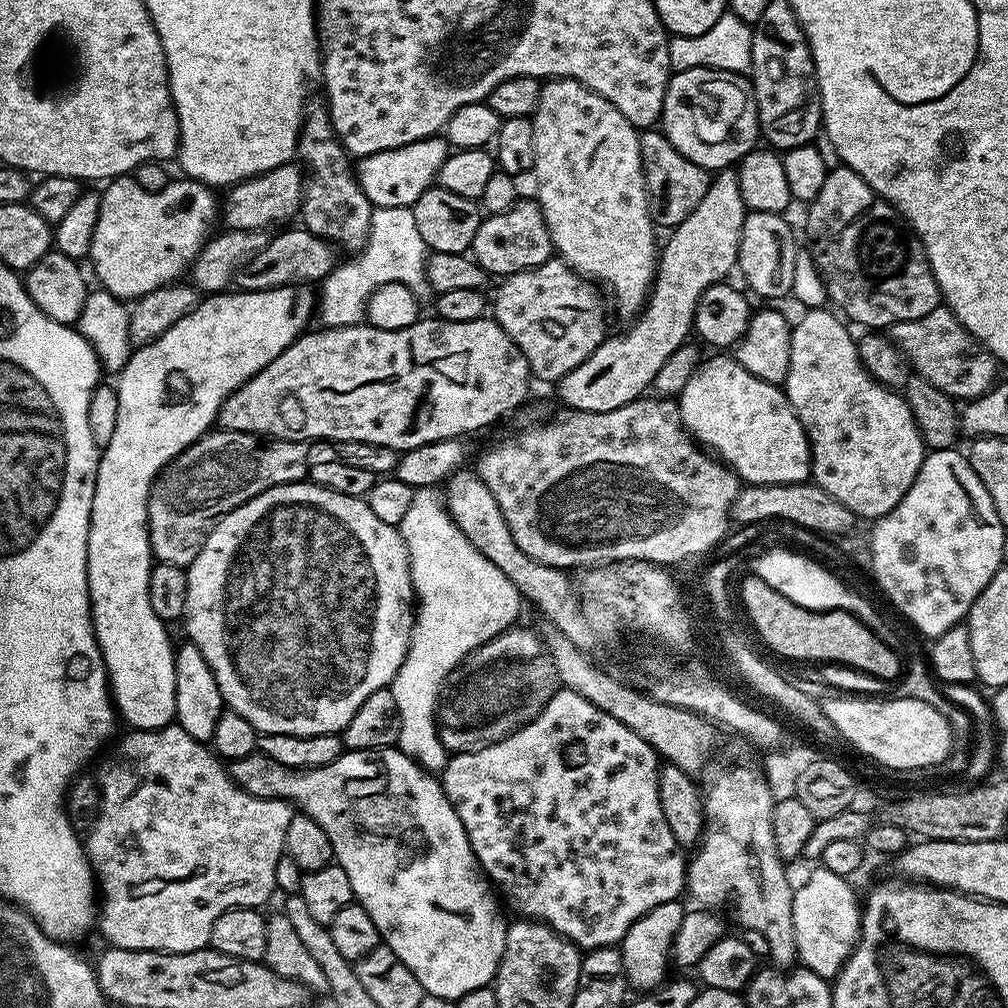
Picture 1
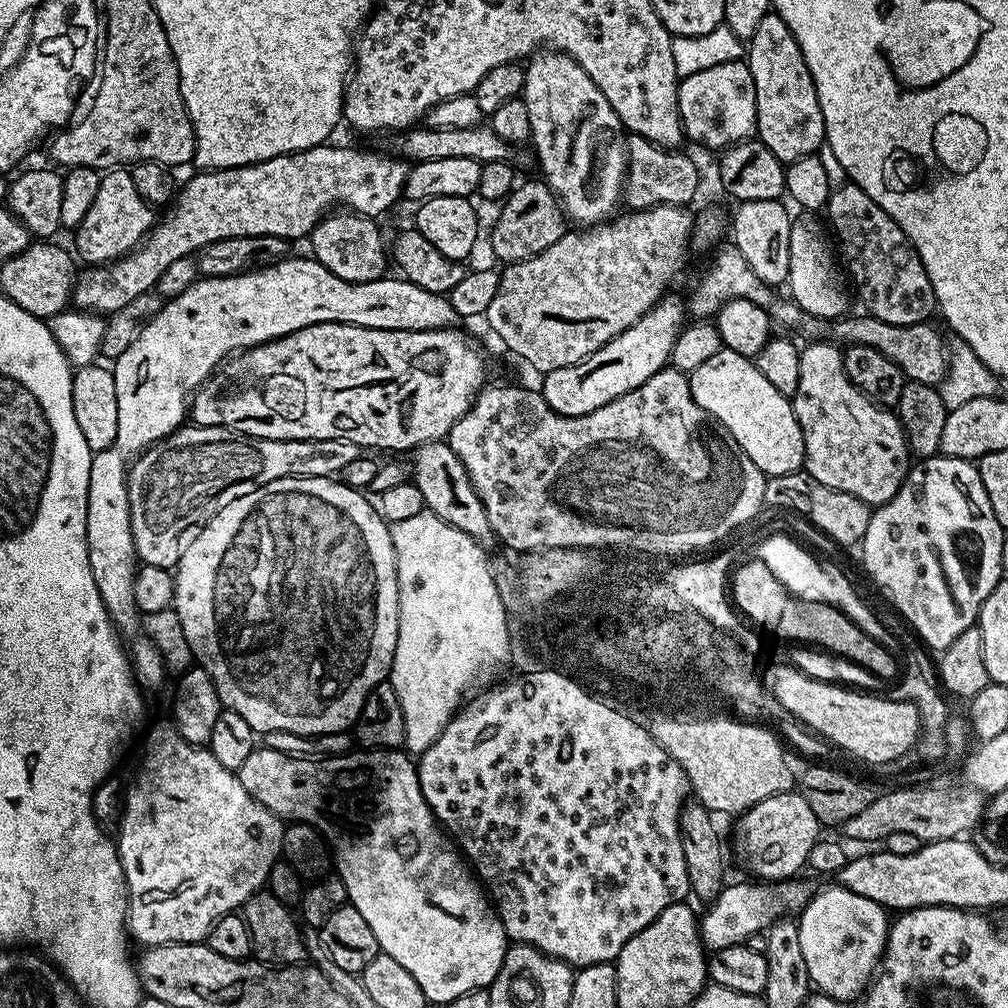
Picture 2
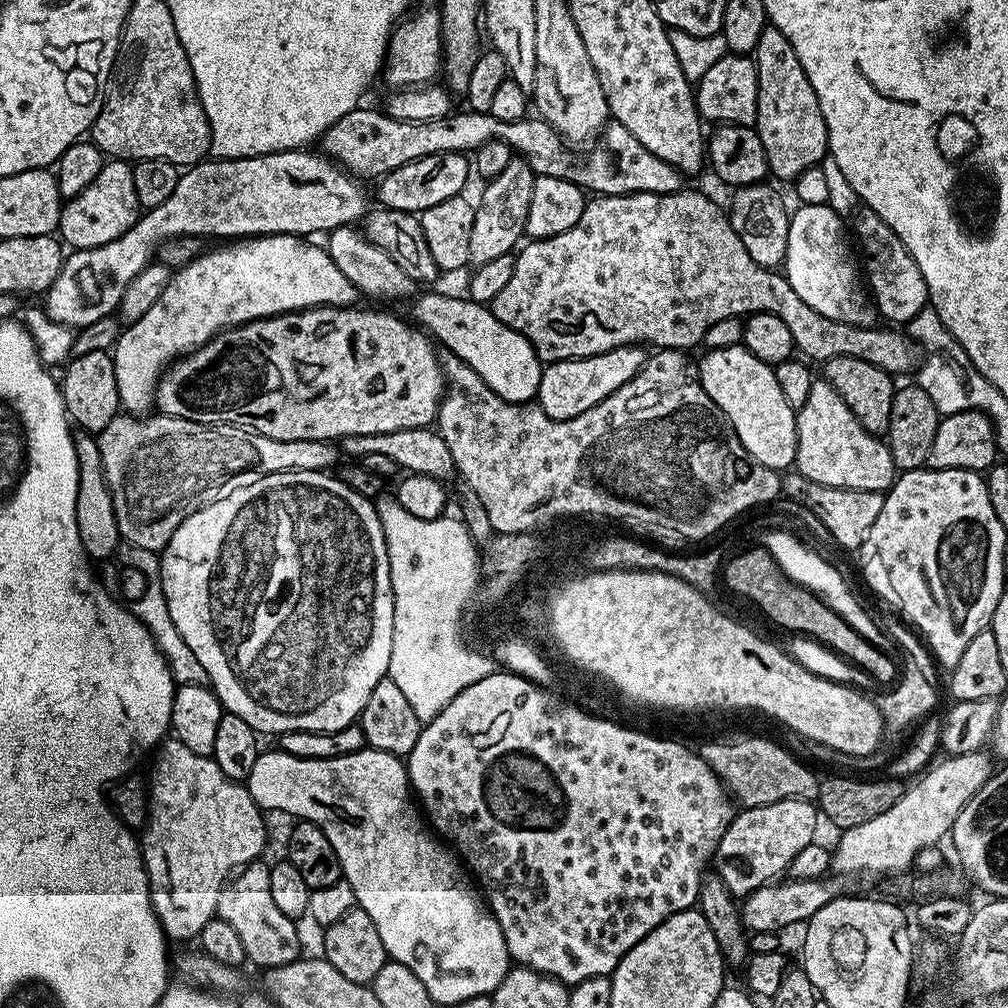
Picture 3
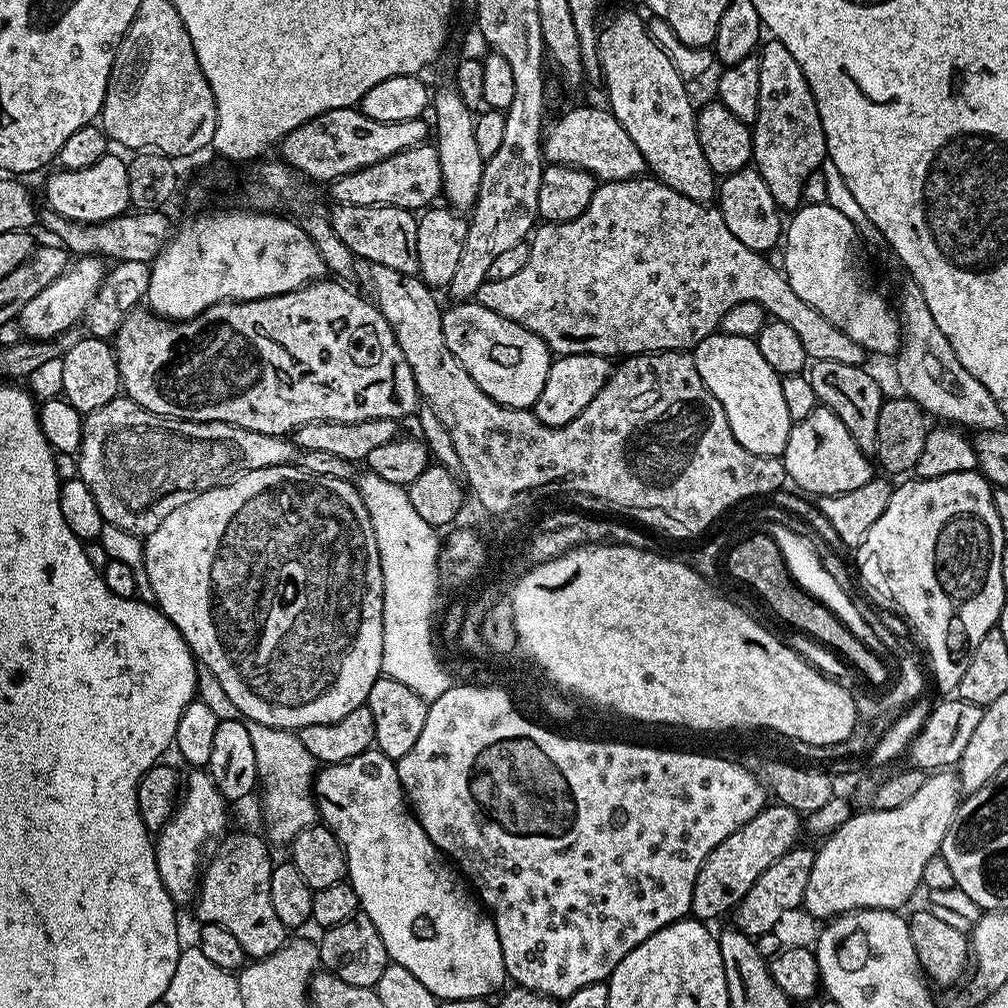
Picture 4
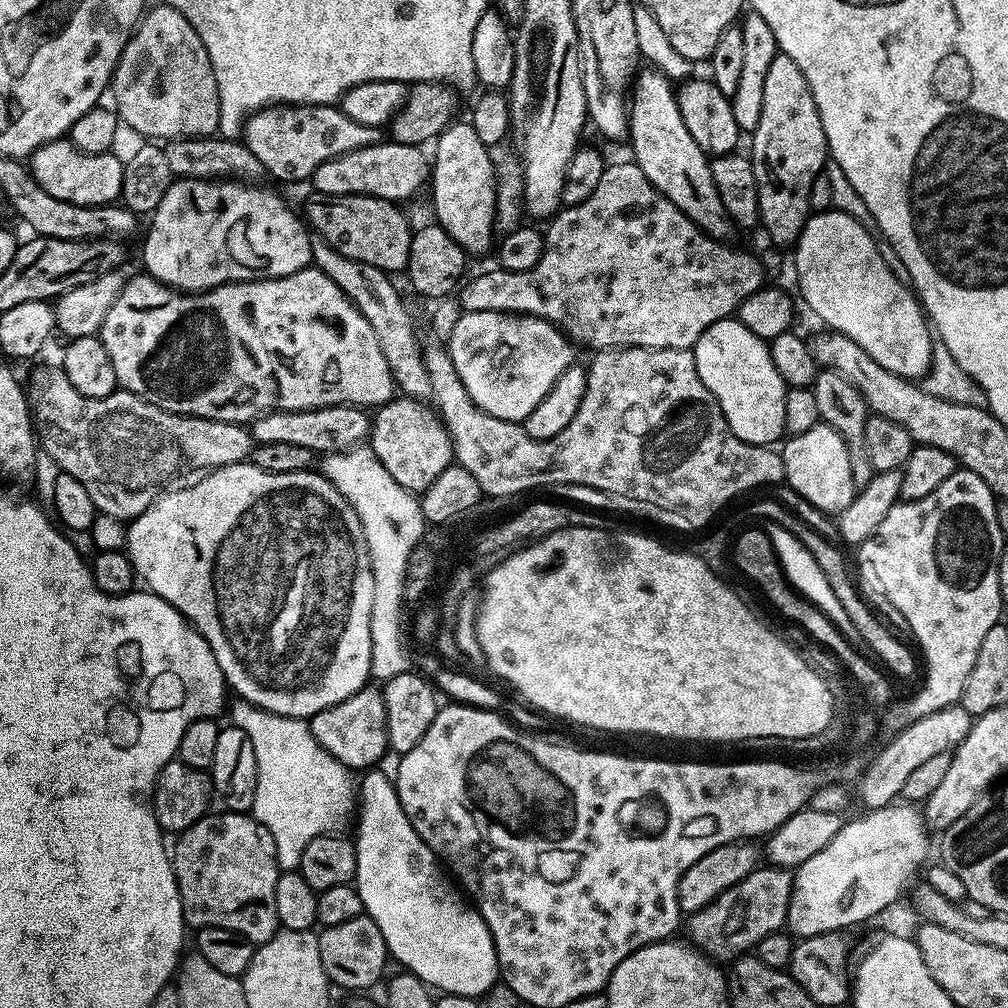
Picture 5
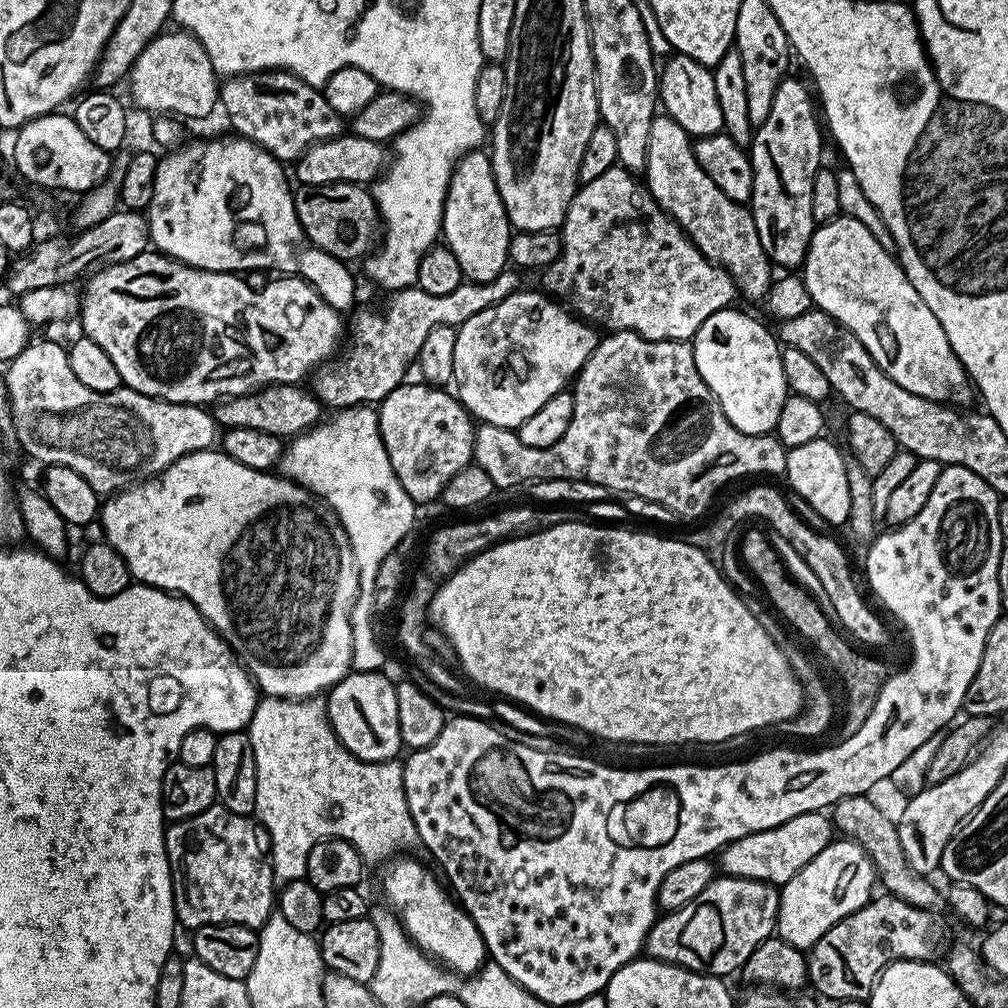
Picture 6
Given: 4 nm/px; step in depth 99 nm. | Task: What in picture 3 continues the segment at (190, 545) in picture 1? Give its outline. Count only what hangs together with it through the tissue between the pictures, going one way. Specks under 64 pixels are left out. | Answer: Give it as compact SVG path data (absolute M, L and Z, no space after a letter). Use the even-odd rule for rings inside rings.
M117 414L110 426L98 433L98 455L104 480L112 493L121 541L157 554L164 551L174 530L178 530L190 514L202 510L202 506L210 506L210 502L227 492L250 486L250 482L258 482L258 478L275 472L322 472L331 469L336 460L337 445L326 440L275 440L232 424L199 424L177 416L152 415L141 418L136 414Z

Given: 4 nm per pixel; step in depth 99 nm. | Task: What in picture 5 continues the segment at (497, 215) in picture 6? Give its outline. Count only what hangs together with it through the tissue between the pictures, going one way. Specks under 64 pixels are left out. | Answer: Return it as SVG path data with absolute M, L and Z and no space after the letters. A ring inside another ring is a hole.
M452 122L443 132L434 140L436 146L436 160L430 164L430 189L432 188L432 208L436 211L434 216L435 223L441 224L458 242L464 247L465 253L484 252L488 247L491 249L494 244L492 232L496 228L496 164L490 153L489 145L474 134L471 123L457 124Z

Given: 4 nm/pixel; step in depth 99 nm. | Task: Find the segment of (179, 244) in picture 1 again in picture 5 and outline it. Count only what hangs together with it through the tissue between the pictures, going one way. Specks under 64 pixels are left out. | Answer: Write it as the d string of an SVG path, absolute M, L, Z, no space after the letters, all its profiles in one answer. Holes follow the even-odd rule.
M61 138L46 142L32 152L30 171L46 194L54 194L54 198L62 198L62 202L74 202L78 206L110 204L120 200L122 190L124 160L116 155L115 151L86 154L75 148L71 139Z

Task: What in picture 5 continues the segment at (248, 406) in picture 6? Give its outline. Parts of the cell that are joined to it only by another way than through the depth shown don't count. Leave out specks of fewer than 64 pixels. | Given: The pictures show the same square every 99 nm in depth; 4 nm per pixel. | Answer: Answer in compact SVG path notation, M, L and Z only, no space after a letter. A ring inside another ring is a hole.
M335 404L314 410L297 412L268 412L251 421L250 431L256 444L287 442L293 446L306 446L314 454L346 452L363 445L369 439L373 421L363 407L354 404Z

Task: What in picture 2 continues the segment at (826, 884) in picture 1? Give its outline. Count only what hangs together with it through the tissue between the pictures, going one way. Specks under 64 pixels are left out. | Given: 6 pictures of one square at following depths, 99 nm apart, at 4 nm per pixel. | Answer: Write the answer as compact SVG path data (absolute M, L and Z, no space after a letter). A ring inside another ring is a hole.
M833 886L833 888L824 888L821 892L819 889L813 895L804 911L799 913L798 923L800 926L798 939L802 942L802 955L806 958L806 970L810 970L813 985L823 995L835 1000L847 1002L854 999L855 1001L872 983L880 967L880 958L884 955L884 947L888 941L889 913L878 902L870 902L870 898L862 898L862 894L854 894L845 888Z

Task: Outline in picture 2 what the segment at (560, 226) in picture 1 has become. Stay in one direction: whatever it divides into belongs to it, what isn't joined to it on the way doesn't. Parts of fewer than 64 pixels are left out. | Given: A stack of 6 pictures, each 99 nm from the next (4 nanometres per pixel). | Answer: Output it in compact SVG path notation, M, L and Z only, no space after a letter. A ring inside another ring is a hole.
M544 50L527 61L522 99L526 114L530 114L530 144L533 144L535 159L538 164L540 160L540 168L544 171L542 179L560 197L567 219L577 220L580 226L604 223L622 204L624 176L628 173L628 141L624 123L618 114L614 114L610 102L606 102L602 90L594 86L590 74L586 74L580 63L567 52Z

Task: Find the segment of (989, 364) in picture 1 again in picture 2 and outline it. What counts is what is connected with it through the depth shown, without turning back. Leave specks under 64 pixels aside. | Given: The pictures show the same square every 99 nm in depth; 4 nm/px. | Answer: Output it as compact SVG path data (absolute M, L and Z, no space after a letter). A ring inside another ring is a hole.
M720 246L715 249L716 257L712 260L712 265L700 276L700 281L696 284L696 289L692 292L692 297L686 300L686 308L692 312L696 318L712 318L719 312L720 307L726 302L744 298L762 306L768 315L772 317L777 325L785 324L788 328L800 328L804 324L804 332L812 342L820 342L827 338L840 346L857 344L858 346L870 346L873 350L878 350L881 354L886 354L890 362L894 362L902 370L905 381L913 380L923 384L939 385L948 373L948 353L946 351L946 340L936 328L931 328L931 323L923 324L891 324L882 322L882 318L861 314L852 316L845 314L833 321L824 320L820 316L809 316L797 306L795 300L779 296L777 289L773 285L762 282L742 258L742 254L734 247Z

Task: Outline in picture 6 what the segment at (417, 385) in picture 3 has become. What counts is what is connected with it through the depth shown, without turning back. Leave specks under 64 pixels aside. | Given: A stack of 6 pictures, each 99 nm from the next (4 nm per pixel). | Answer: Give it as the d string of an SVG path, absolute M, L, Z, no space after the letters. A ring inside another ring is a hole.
M149 250L138 254L138 258L130 258L130 262L122 262L104 268L100 272L93 272L87 277L85 284L88 285L84 288L84 296L82 292L82 303L78 313L78 321L80 320L81 326L84 327L83 335L87 339L98 342L98 346L106 350L110 362L114 362L114 367L118 370L123 387L133 388L138 394L153 396L171 404L212 406L233 396L244 396L248 392L256 392L259 388L268 387L269 384L299 385L303 376L311 377L321 365L331 361L337 355L341 347L340 335L345 335L346 332L346 324L341 313L331 308L307 280L295 274L284 274L279 278L269 279L261 288L252 288L243 275L192 268L181 260L170 259L163 252Z

